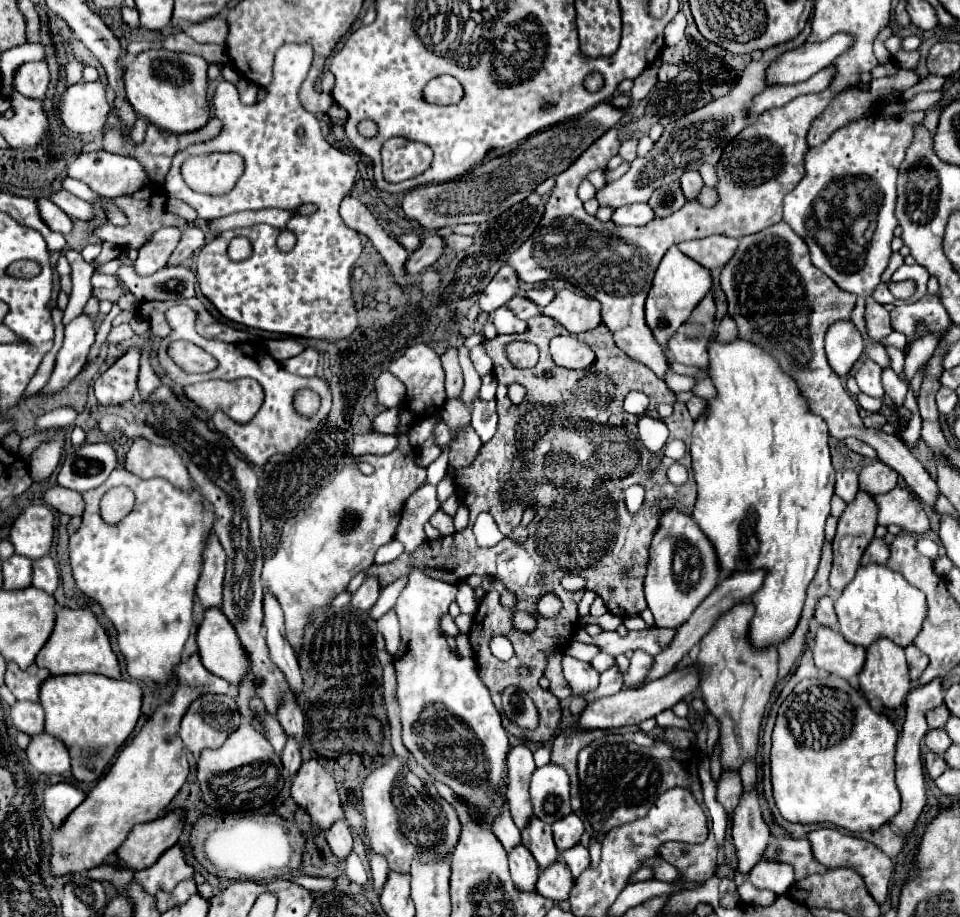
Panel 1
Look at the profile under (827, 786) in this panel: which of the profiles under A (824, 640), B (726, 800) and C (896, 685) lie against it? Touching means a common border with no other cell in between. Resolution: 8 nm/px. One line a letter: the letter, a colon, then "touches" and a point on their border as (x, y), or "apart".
A: touches (841, 676)
B: apart
C: touches (864, 694)

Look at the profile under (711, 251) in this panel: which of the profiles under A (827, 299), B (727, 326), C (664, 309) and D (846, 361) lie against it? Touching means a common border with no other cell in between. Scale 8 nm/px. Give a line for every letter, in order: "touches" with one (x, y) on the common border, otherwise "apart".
A: touches (731, 257)
B: apart
C: touches (693, 259)
D: apart

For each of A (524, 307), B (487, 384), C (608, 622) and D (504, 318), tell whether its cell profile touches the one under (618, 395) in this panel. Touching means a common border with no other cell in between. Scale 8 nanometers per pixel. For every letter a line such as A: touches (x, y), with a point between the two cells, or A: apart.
A: touches (534, 316)
B: touches (497, 384)
C: touches (616, 614)
D: touches (515, 333)

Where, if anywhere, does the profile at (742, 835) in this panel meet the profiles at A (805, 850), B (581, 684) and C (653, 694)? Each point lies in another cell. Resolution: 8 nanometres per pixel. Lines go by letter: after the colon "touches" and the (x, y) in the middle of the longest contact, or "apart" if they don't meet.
A: touches (767, 846)
B: apart
C: apart

